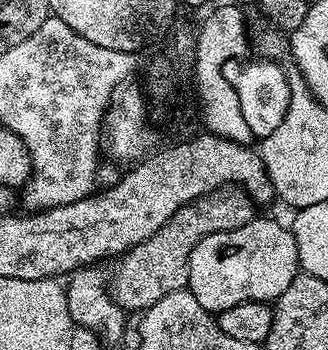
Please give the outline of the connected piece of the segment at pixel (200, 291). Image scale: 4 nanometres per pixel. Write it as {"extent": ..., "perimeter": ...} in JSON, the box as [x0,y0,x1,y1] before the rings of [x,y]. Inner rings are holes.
{"extent":[187,218,300,314],"perimeter":[[[257,218],[246,226],[238,226],[238,230],[210,234],[194,246],[187,289],[198,298],[198,306],[218,314],[238,306],[238,302],[275,302],[300,271],[298,246],[291,231],[276,220]]]}

